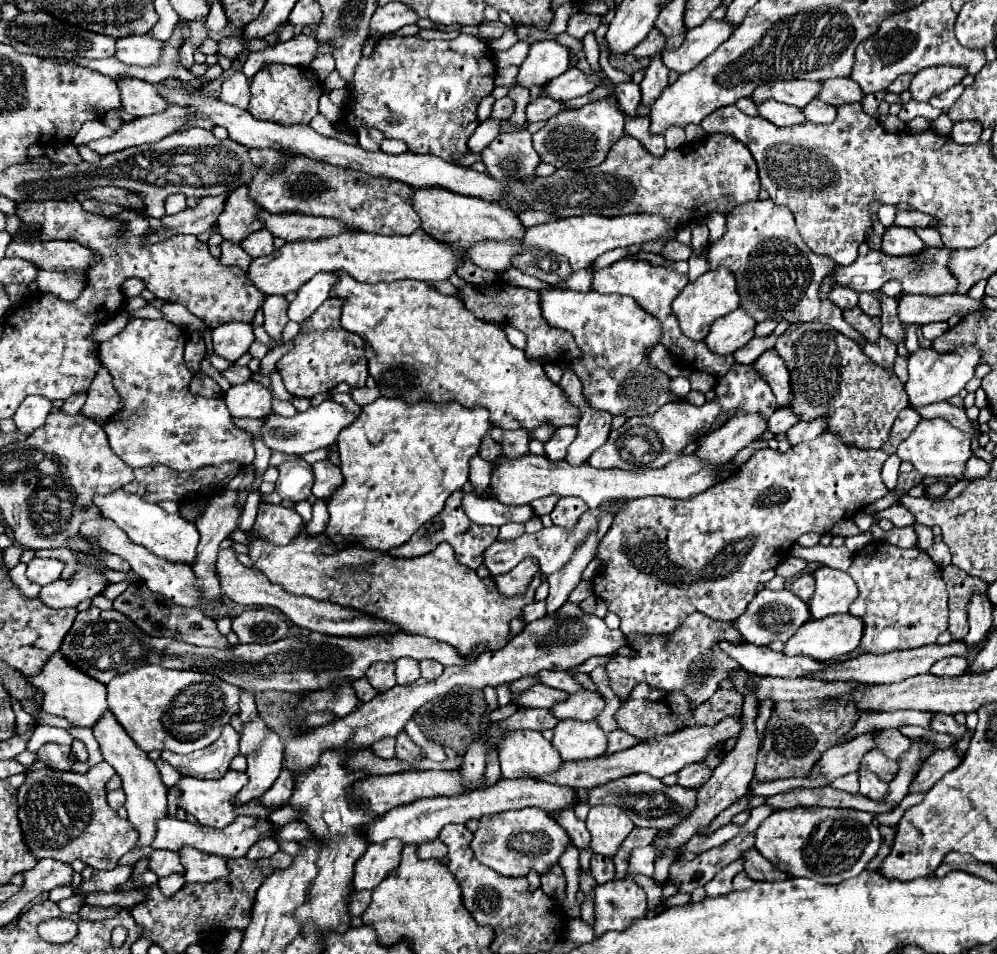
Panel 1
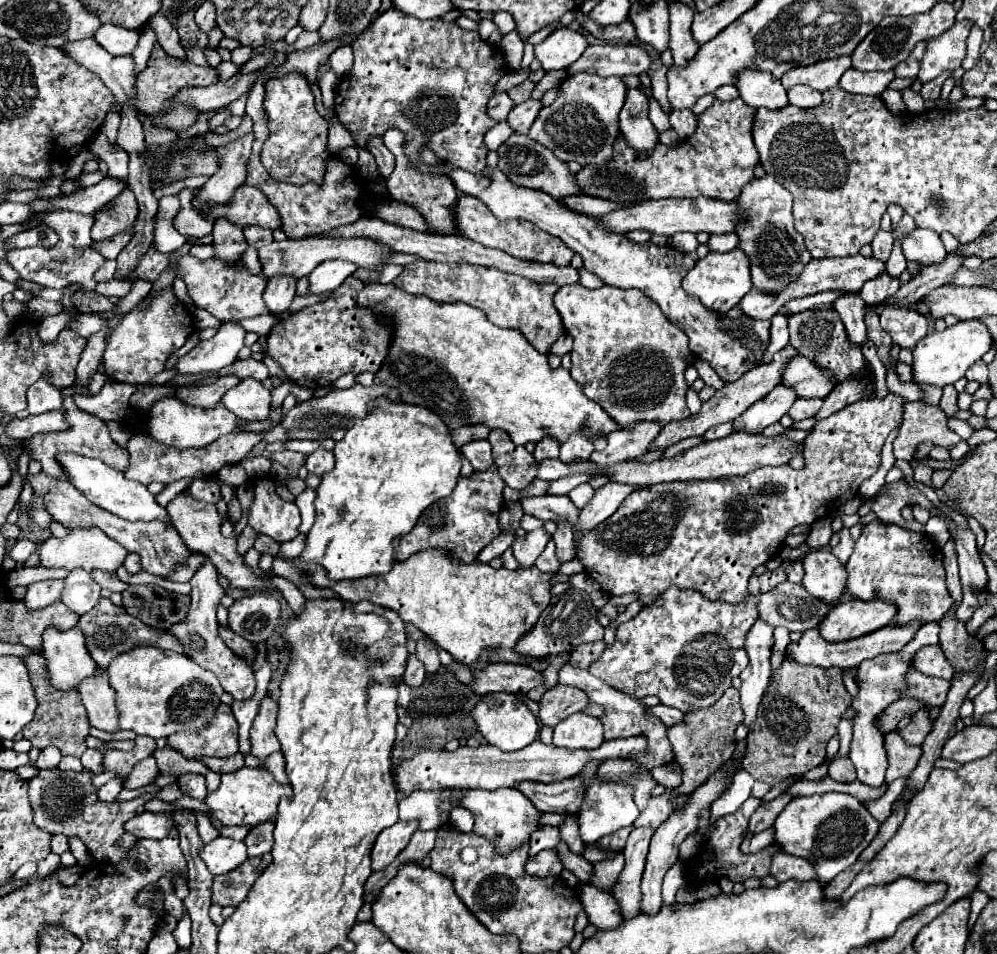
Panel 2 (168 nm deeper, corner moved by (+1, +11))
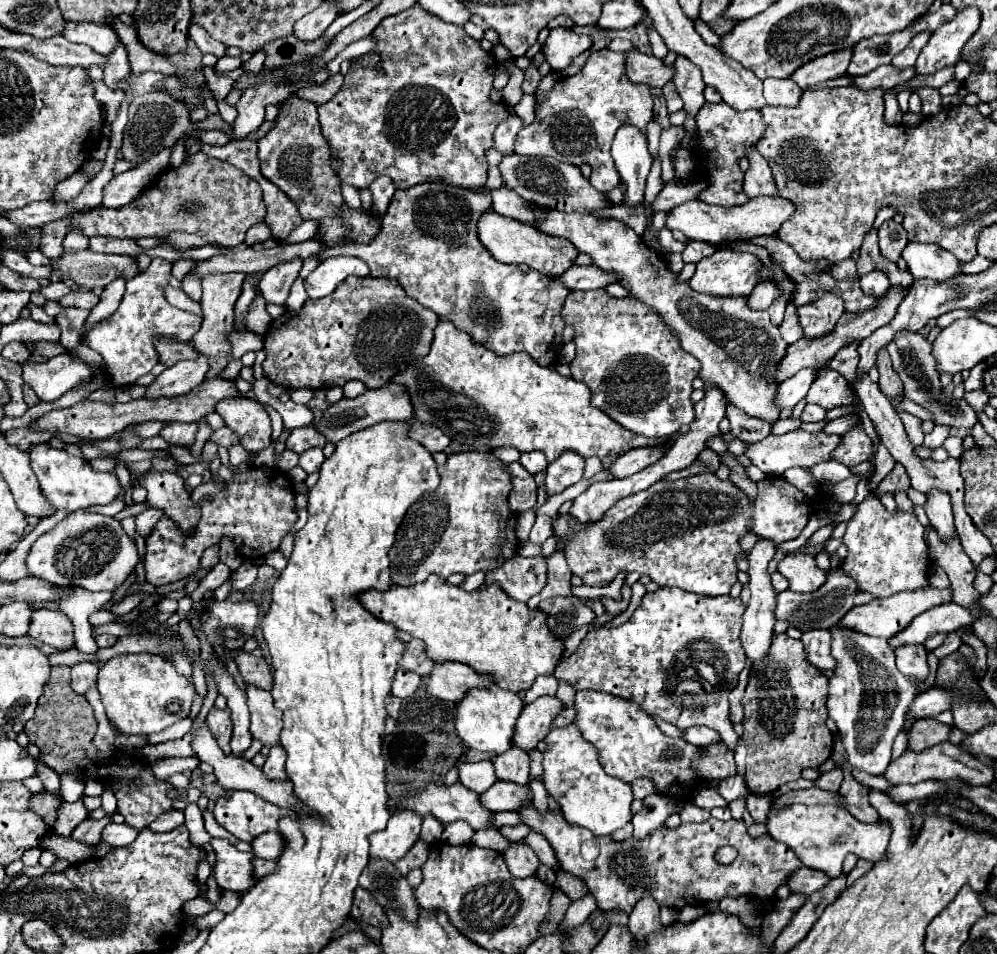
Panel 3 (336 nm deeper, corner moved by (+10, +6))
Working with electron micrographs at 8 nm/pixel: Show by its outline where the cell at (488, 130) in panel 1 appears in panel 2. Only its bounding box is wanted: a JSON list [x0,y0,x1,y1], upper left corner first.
[487,93,513,121]

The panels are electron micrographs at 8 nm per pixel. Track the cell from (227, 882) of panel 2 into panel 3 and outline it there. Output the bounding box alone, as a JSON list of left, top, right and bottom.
[254,858,276,878]

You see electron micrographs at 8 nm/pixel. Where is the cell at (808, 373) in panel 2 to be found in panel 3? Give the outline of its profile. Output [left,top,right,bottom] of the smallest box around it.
[806,370,856,410]

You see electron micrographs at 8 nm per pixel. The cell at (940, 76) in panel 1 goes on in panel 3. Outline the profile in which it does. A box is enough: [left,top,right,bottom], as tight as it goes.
[916,8,980,74]

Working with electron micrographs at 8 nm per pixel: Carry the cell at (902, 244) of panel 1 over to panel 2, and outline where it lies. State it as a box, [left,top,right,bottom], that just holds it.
[901,229,947,265]

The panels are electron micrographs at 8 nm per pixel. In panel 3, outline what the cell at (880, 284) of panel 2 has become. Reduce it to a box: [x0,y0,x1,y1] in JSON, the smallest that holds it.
[860,270,890,296]

